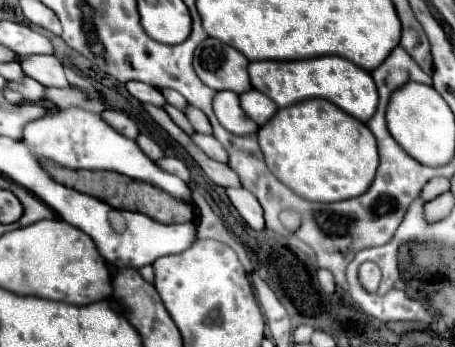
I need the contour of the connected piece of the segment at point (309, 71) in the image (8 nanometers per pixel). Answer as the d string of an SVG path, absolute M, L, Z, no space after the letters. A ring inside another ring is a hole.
M319 56L319 58L307 58L307 60L259 60L249 64L249 76L255 90L267 94L279 108L297 104L307 98L327 98L347 114L359 118L361 122L367 122L379 102L377 86L371 78L371 74L341 56Z

